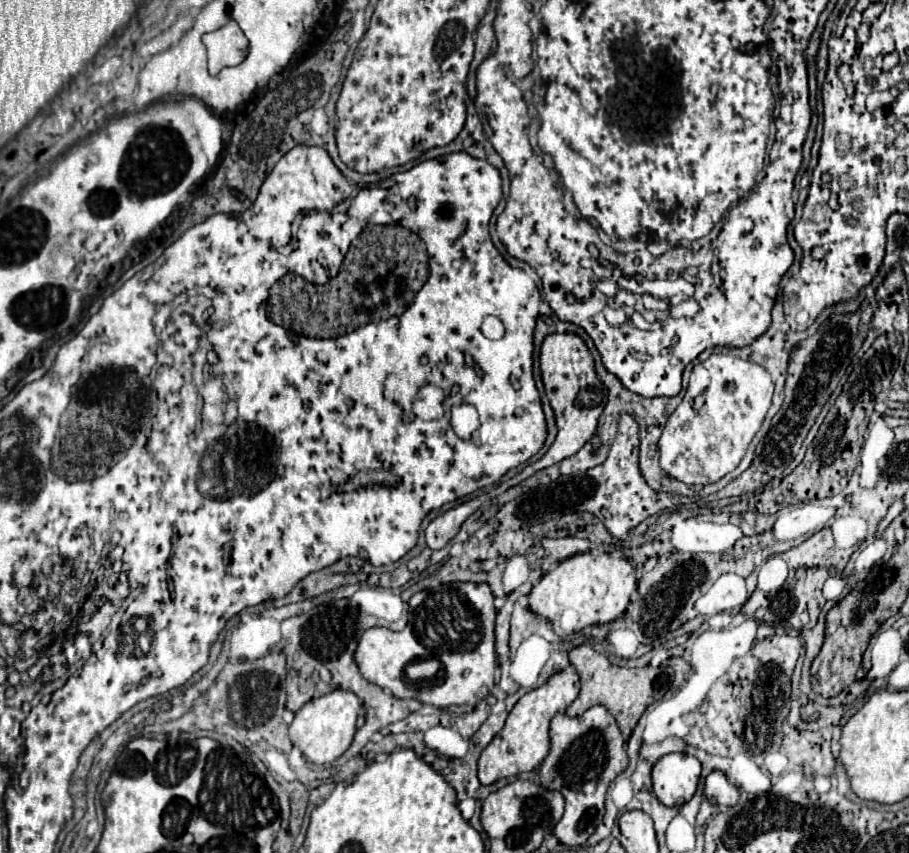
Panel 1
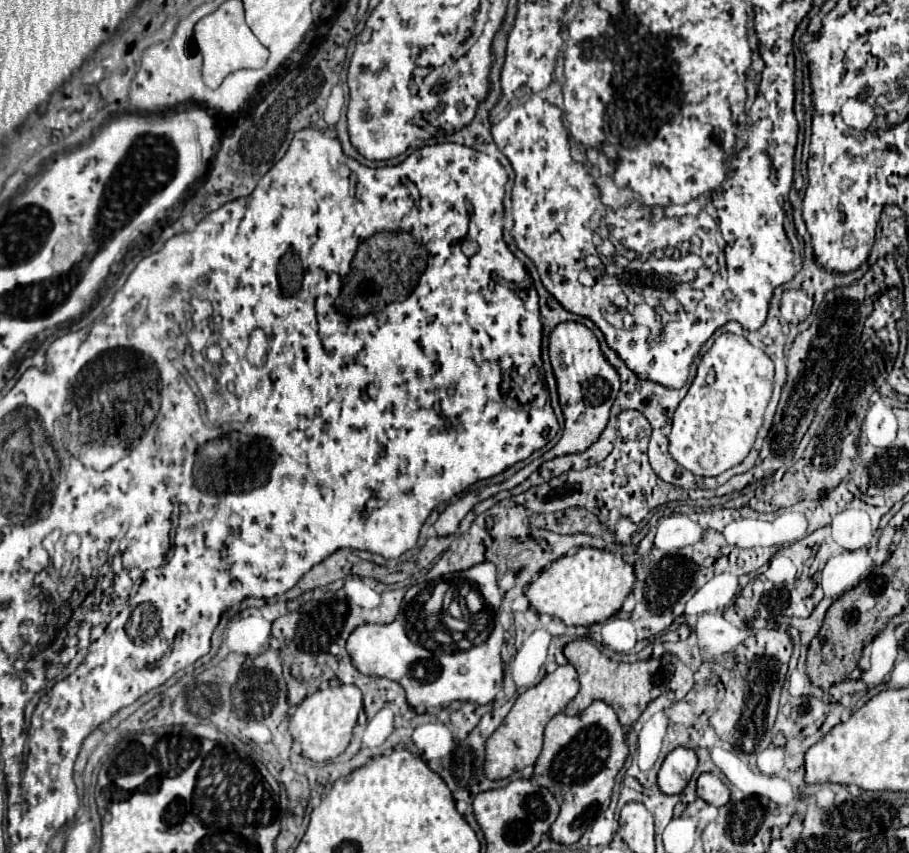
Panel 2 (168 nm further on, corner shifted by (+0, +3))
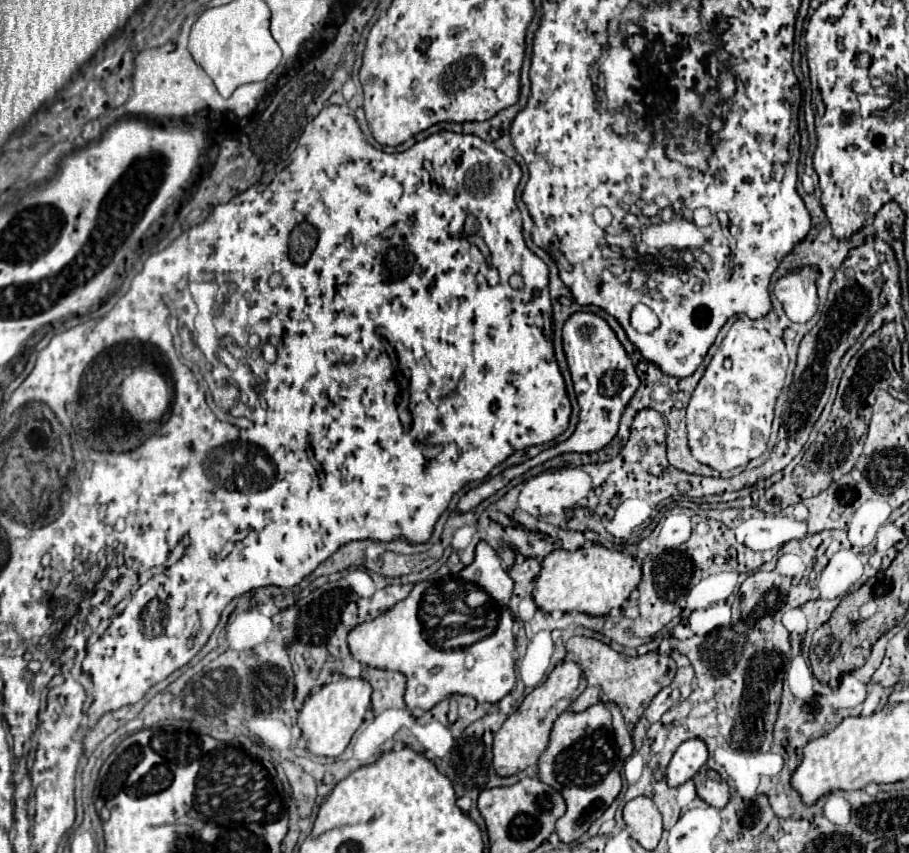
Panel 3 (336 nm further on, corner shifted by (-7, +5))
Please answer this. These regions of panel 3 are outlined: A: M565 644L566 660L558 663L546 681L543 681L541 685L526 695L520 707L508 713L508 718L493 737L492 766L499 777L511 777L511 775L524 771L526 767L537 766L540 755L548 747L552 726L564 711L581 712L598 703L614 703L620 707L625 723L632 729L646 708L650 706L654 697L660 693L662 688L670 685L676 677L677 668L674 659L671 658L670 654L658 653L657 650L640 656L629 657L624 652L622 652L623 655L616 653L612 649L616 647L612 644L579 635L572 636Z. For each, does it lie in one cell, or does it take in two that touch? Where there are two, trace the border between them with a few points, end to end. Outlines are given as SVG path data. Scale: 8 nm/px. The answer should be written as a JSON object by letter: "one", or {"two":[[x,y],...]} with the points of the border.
{"A":{"two":[[566,659],[572,660],[579,667],[586,681],[585,689],[569,705],[569,709]]}}

